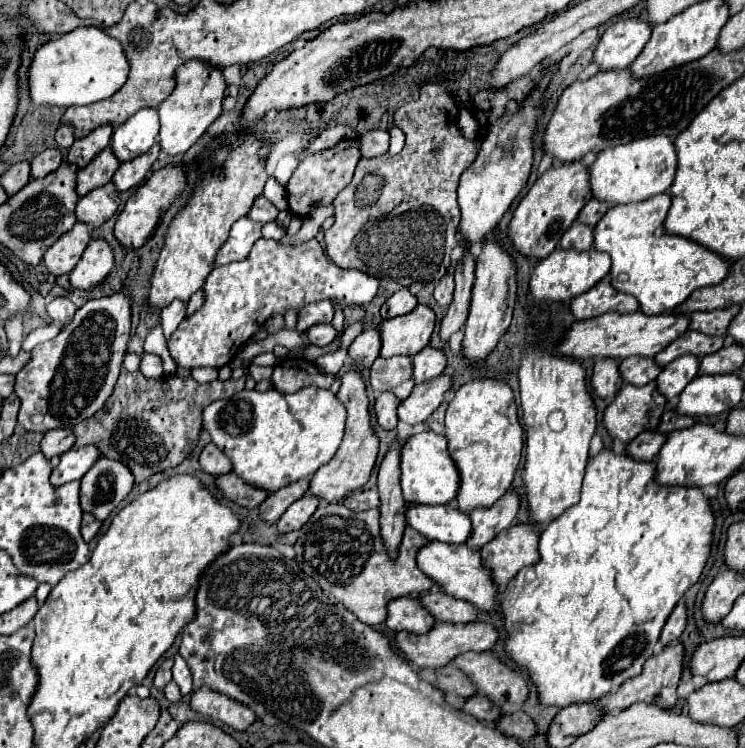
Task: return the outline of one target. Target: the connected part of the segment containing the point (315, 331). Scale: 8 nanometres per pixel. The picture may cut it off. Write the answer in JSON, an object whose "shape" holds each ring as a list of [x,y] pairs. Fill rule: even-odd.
{"shape":[[[331,323],[315,325],[315,327],[311,327],[311,331],[307,333],[307,339],[309,339],[313,345],[317,345],[317,347],[325,347],[325,345],[329,345],[335,337],[337,337],[337,331],[333,329]]]}

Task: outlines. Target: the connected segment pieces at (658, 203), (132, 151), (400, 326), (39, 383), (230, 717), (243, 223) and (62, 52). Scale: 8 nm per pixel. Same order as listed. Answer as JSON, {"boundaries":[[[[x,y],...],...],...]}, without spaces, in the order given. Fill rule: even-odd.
{"boundaries":[[[[667,193],[643,199],[643,203],[625,203],[611,207],[607,215],[595,225],[595,249],[611,255],[611,279],[613,285],[637,297],[641,311],[647,315],[669,313],[681,305],[691,291],[711,287],[723,281],[729,273],[729,259],[709,251],[697,241],[669,235],[663,227],[671,197]]],[[[139,111],[135,119],[127,119],[123,127],[117,127],[113,131],[113,139],[109,145],[113,155],[121,163],[125,163],[147,153],[157,141],[157,133],[159,133],[157,119],[159,117],[155,115],[155,111]]],[[[417,305],[411,313],[381,323],[381,357],[415,355],[431,339],[435,329],[435,313],[427,305]]],[[[115,293],[101,299],[87,301],[81,309],[77,309],[73,321],[61,329],[61,333],[47,341],[37,345],[31,351],[31,361],[15,375],[15,393],[21,399],[19,409],[19,425],[25,431],[49,431],[49,429],[71,429],[83,419],[91,417],[103,403],[109,399],[119,371],[123,363],[123,355],[129,341],[129,329],[131,329],[131,305],[129,297],[125,293]]],[[[201,687],[191,695],[191,707],[215,721],[231,725],[237,731],[245,731],[257,719],[253,709],[209,687]]],[[[241,217],[239,221],[235,221],[229,237],[225,239],[225,243],[219,247],[215,255],[215,267],[247,259],[253,243],[261,237],[261,227],[263,227],[261,223],[249,217]]],[[[95,25],[77,27],[37,49],[29,69],[31,99],[33,105],[91,105],[115,95],[125,85],[127,75],[129,59],[117,39]]]]}

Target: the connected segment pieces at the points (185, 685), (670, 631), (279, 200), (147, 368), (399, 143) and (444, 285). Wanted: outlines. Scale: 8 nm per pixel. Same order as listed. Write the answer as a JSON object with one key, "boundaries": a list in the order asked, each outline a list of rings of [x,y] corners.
{"boundaries":[[[[175,655],[175,665],[173,665],[173,681],[181,687],[181,693],[187,695],[193,691],[193,677],[187,667],[187,661],[179,655]]],[[[681,599],[677,603],[677,607],[673,609],[671,617],[667,619],[663,631],[661,631],[661,643],[663,645],[669,645],[669,643],[679,641],[681,633],[685,631],[685,625],[687,625],[687,607],[685,607],[685,601]]],[[[274,177],[268,178],[262,195],[271,201],[279,211],[287,211],[288,202],[286,193],[281,185],[276,185]]],[[[143,353],[141,357],[141,373],[151,379],[151,377],[163,377],[163,361],[157,355],[151,353]]],[[[391,127],[391,129],[389,129],[389,133],[391,133],[389,153],[391,153],[391,155],[397,155],[397,153],[403,149],[403,143],[405,143],[405,139],[403,139],[403,133],[401,133],[397,127]]],[[[445,275],[445,277],[439,281],[439,285],[435,287],[435,301],[437,301],[437,305],[439,305],[443,311],[449,307],[451,299],[453,299],[453,287],[455,287],[453,275]]]]}

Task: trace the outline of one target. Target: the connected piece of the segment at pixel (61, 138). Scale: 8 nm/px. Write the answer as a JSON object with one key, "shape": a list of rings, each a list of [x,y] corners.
{"shape":[[[59,127],[55,139],[57,139],[59,147],[63,147],[63,149],[69,149],[69,147],[73,145],[73,141],[75,141],[75,139],[71,137],[71,127]]]}

